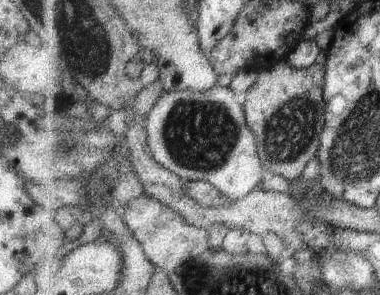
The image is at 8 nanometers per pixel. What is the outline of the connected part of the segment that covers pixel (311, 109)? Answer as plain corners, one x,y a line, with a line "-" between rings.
323,51
317,62
306,70
291,67
287,60
271,69
261,69
259,76
242,95
246,119
258,136
258,151
267,173
279,174
289,181
302,176
321,148
321,136
326,128
324,98
328,52

